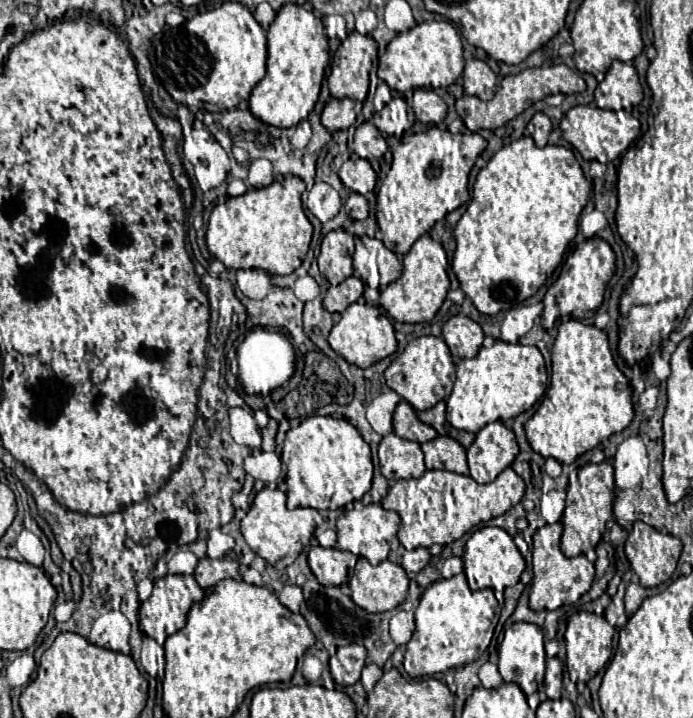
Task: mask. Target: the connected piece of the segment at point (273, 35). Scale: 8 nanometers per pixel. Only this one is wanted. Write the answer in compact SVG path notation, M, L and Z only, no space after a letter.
M287 3L281 7L267 33L267 73L251 91L251 113L273 127L299 125L317 103L329 63L329 43L321 19L299 5Z

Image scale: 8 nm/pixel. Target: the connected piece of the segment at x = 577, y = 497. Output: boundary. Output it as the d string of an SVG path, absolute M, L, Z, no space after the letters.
M609 461L599 465L585 465L577 473L577 481L567 487L567 505L561 517L563 535L561 551L565 557L577 557L595 549L607 531L607 521L613 517L613 467Z

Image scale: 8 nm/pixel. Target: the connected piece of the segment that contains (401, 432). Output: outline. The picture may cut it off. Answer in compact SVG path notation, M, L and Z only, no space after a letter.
M401 401L393 413L393 431L399 437L417 443L425 443L437 437L437 431L431 425L417 419L415 409L407 401Z

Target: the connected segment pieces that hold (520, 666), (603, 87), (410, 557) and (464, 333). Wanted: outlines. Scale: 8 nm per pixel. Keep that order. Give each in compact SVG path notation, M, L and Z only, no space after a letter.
M513 623L505 631L505 639L499 645L499 673L505 683L517 683L525 695L531 695L539 689L545 675L545 649L541 627L533 623Z
M613 61L607 75L594 92L594 101L601 109L631 112L643 99L643 89L631 63Z
M403 547L397 549L397 563L407 571L407 575L413 575L413 573L419 573L431 559L429 551L425 547L419 547L415 551L407 551Z
M455 315L443 325L443 339L453 357L475 357L483 345L483 331L473 319Z

